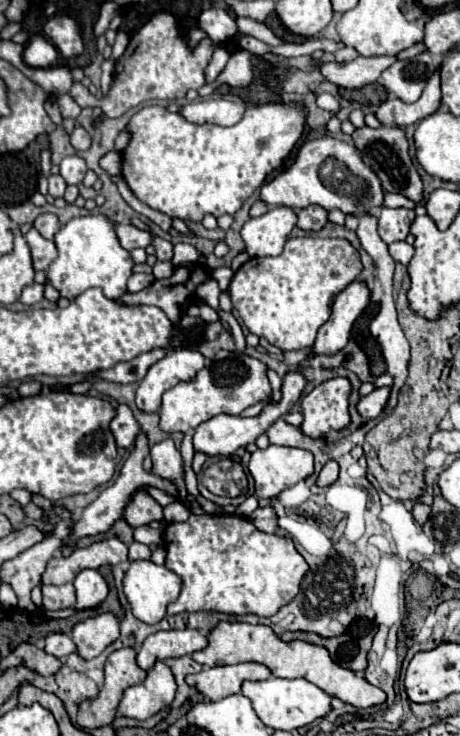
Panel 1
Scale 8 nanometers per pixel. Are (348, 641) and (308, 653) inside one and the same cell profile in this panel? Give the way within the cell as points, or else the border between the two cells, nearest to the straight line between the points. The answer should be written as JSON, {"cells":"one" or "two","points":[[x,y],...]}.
{"cells":"two","points":[[281,637],[285,642],[304,640],[317,646],[323,646],[323,648],[329,651],[331,658],[339,666],[363,675]]}

